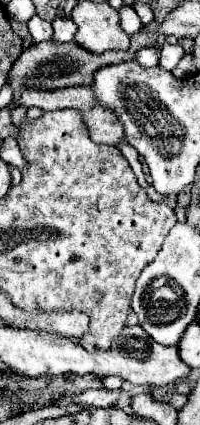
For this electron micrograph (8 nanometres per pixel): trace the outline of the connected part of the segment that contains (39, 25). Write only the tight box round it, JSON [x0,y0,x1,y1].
[28,16,52,42]

